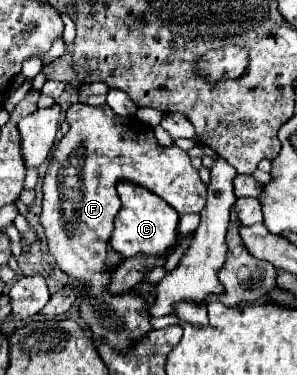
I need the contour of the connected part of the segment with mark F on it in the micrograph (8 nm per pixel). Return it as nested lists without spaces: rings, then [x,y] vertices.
[[[82,103],[72,105],[68,109],[66,117],[70,123],[70,131],[52,149],[48,171],[44,175],[44,185],[42,185],[44,197],[42,197],[40,223],[44,227],[44,233],[48,239],[50,255],[54,257],[58,267],[78,283],[80,295],[88,295],[88,297],[80,297],[78,311],[80,311],[80,317],[84,319],[84,323],[90,327],[92,339],[104,341],[110,347],[114,347],[116,351],[124,351],[124,349],[128,351],[128,347],[132,347],[132,343],[138,343],[142,339],[142,335],[148,335],[148,331],[154,331],[154,327],[150,325],[148,303],[144,297],[140,297],[132,291],[118,293],[118,295],[108,291],[112,273],[106,269],[106,247],[108,247],[110,233],[114,229],[114,217],[120,211],[116,183],[126,179],[126,181],[132,181],[136,185],[150,189],[152,193],[162,197],[166,203],[170,203],[178,211],[178,215],[200,213],[204,209],[206,185],[200,181],[198,171],[192,167],[186,151],[182,151],[176,145],[162,147],[156,141],[154,131],[150,127],[142,125],[134,117],[118,119],[110,107],[88,107]]]

